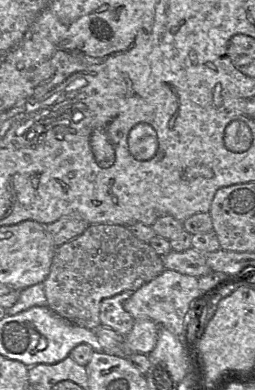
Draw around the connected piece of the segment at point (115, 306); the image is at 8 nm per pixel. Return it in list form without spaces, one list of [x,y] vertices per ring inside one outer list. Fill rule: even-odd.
[[[124,291],[120,294],[104,299],[100,305],[101,325],[114,330],[125,337],[134,326],[135,319],[124,309],[124,303],[134,291]]]

